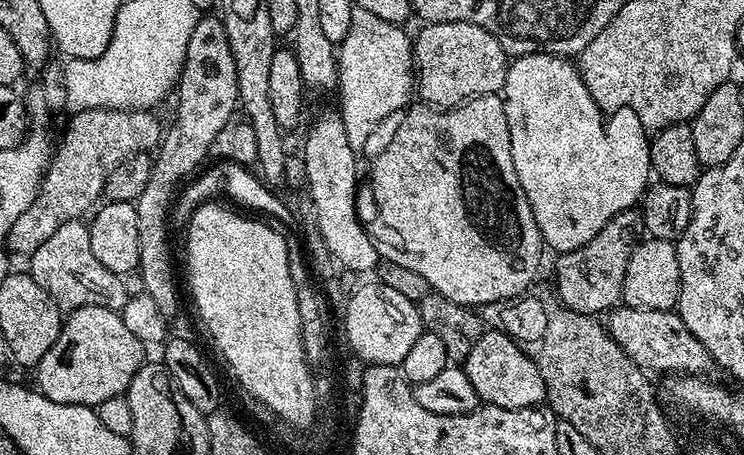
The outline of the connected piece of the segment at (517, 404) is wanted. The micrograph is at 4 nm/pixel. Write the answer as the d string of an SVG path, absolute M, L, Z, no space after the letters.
M485 330L482 338L478 338L478 342L474 342L474 350L470 350L470 354L464 359L462 367L464 373L470 378L477 397L485 405L494 408L515 408L519 410L521 408L535 408L545 403L546 389L538 366L534 366L532 359L503 330Z

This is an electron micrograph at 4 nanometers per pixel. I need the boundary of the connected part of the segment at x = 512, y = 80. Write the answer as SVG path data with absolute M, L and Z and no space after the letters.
M542 52L533 56L515 57L508 66L508 82L502 89L502 99L504 101L504 113L508 119L508 129L510 130L514 170L518 170L518 182L524 187L524 193L532 207L541 241L547 247L549 244L554 251L560 252L556 254L567 254L578 250L586 242L590 242L590 238L597 236L602 228L613 220L619 212L635 209L641 203L642 197L650 184L650 165L647 157L650 147L649 137L631 119L628 119L629 121L624 120L621 124L604 124L605 113L594 102L594 98L584 84L575 63L558 56L545 56Z

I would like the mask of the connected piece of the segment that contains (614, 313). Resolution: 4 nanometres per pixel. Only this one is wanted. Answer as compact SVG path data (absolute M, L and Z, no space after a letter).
M617 306L607 313L606 329L614 342L622 346L622 350L635 364L645 370L654 368L658 372L672 372L668 374L702 374L706 372L710 357L708 351L690 334L686 322L682 322L679 311L650 310L649 308L630 308Z

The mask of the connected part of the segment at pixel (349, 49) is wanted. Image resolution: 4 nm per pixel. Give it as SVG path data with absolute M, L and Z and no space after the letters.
M353 7L350 30L338 48L338 117L352 149L360 150L371 138L376 124L382 123L391 112L399 113L409 103L408 95L413 95L414 44L404 31L403 27L382 22L382 18Z

